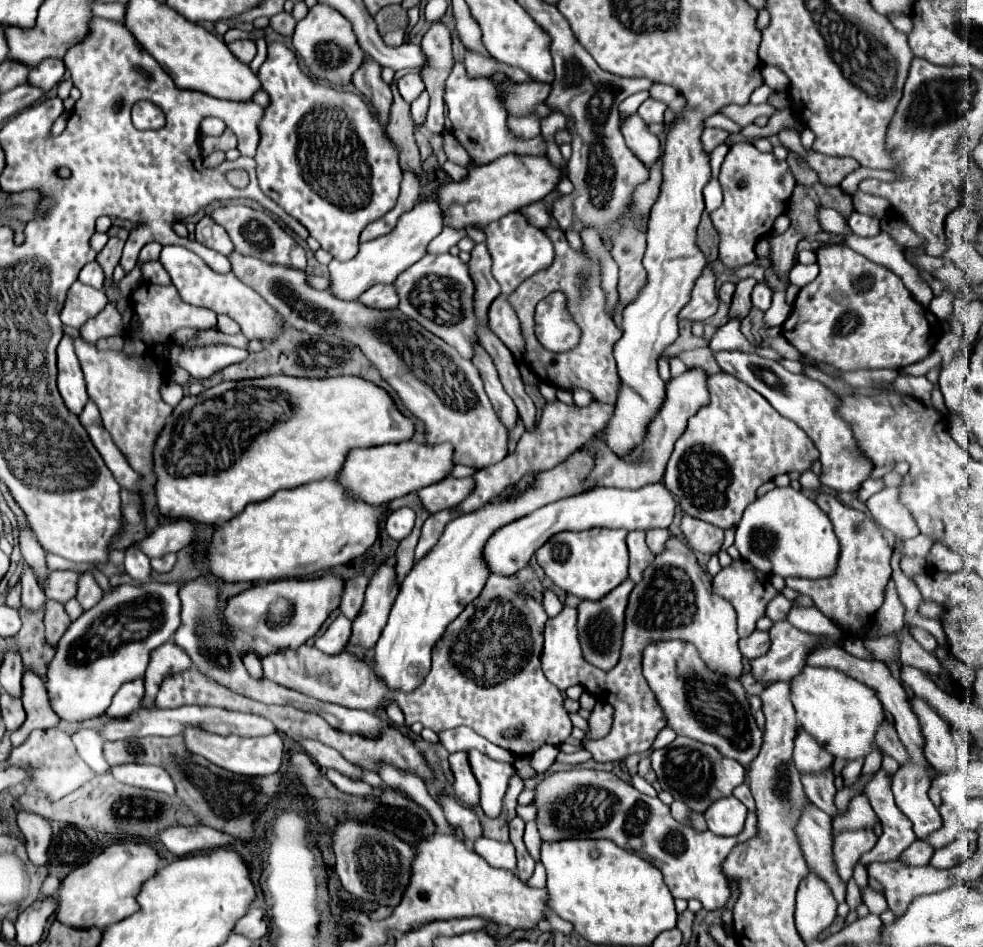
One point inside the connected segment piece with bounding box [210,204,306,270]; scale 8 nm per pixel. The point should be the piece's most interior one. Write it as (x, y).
(254, 233)

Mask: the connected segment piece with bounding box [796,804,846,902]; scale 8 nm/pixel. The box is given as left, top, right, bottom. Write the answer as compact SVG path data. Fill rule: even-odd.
M808 804L796 826L796 834L808 868L830 886L830 892L838 902L844 902L846 882L842 882L836 874L832 858L832 818L814 804Z

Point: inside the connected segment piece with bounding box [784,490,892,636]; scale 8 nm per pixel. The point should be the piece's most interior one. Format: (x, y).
(851, 596)

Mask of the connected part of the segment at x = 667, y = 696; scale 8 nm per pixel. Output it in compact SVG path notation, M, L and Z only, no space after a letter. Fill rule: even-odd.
M682 640L648 644L642 664L644 678L656 694L670 728L680 736L710 744L718 748L722 756L738 760L746 770L750 768L762 748L762 730L750 714L750 704L740 680L724 680L722 676L712 674L700 660L696 648ZM700 684L708 684L712 688L698 688Z

